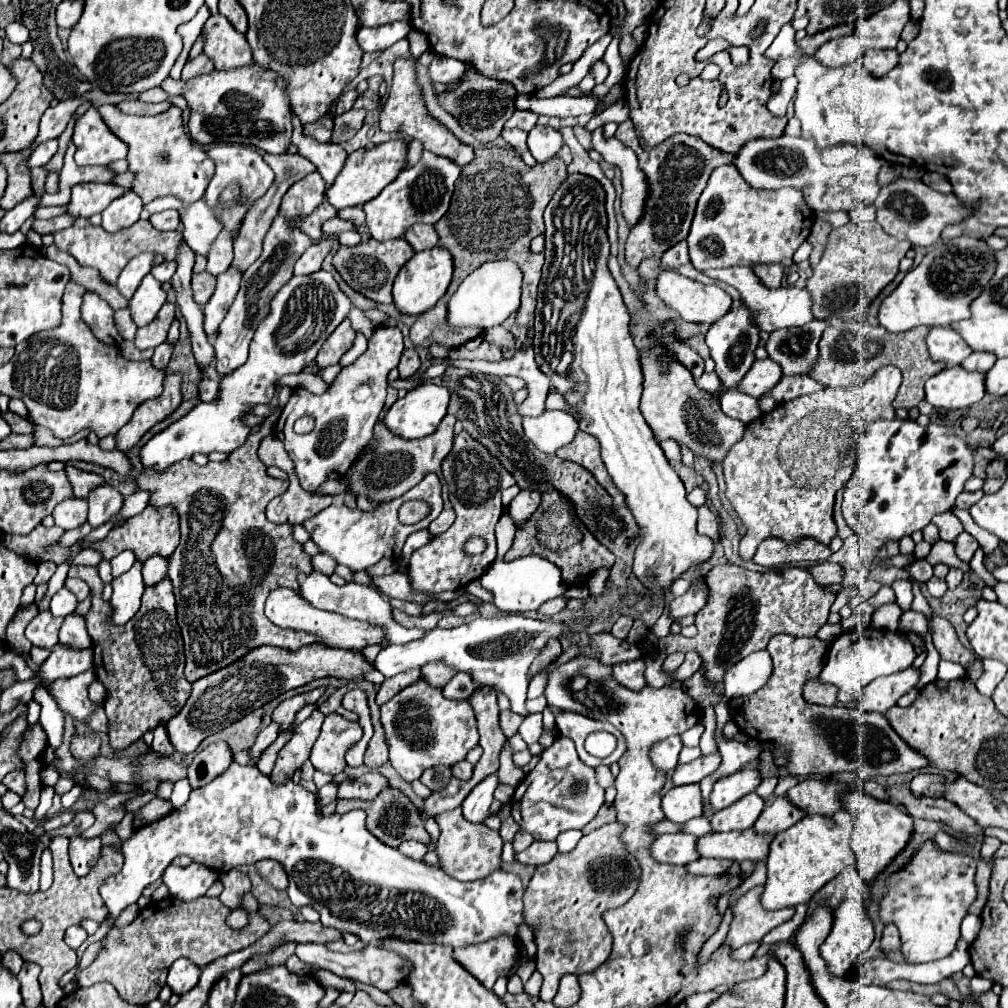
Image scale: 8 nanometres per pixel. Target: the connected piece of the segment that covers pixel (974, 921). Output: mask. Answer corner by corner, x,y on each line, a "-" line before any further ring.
968,914
968,916
964,918
964,922
962,922
962,938
964,938
968,944
972,944
972,940
978,936
978,932
980,932
980,918

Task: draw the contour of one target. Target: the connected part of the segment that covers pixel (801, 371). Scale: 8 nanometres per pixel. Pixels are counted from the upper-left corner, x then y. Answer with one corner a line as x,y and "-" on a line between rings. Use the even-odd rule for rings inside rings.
810,320
802,328
776,330
770,334
770,340
766,342
766,350
770,358
782,366
782,372
786,376
808,376
814,364
818,362
818,340
826,328
828,328
826,320

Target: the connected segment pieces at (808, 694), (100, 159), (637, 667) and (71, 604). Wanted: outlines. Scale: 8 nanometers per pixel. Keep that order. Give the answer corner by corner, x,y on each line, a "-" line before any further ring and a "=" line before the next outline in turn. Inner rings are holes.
810,680
804,686
804,698
812,704
822,704
822,706
834,706
836,704
836,688
834,686
824,686
818,680
=
88,108
74,126
76,164
80,166
106,166
114,160
126,158
128,146
110,132
96,108
=
632,660
632,662
622,662
622,664
614,664
614,680
618,680
622,686
630,688
630,690
642,690
646,686
646,678
644,678
644,660
=
62,588
62,590
58,590
52,596
52,600
50,600
50,612
54,616
68,616
68,614
72,614
76,610
76,604
78,604
76,596
68,588

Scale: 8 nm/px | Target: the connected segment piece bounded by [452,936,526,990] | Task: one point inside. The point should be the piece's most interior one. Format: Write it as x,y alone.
485,961

